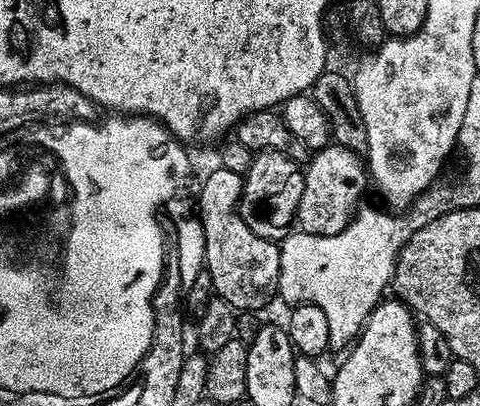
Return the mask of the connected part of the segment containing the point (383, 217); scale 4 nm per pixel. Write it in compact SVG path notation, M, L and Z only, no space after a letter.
M361 206L343 229L333 235L311 235L299 229L285 234L279 240L280 281L279 298L284 298L288 305L313 303L326 313L326 322L330 325L329 348L347 348L359 336L368 322L370 313L381 302L382 296L389 290L392 274L396 272L396 258L406 241L412 236L413 224L408 224L403 214L391 210L379 211L376 207Z

